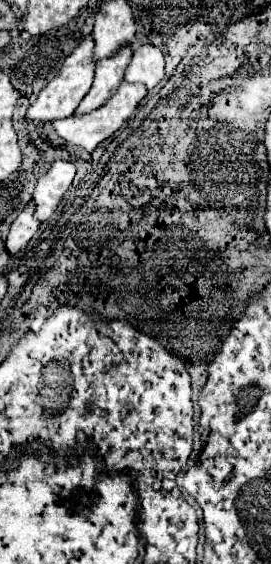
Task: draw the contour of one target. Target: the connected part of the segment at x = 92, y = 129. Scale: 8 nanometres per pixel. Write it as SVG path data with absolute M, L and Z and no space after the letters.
M124 81L124 83L120 85L118 93L116 93L104 107L100 107L100 109L88 113L88 115L80 115L80 117L78 117L78 115L72 115L72 117L68 117L68 119L58 119L58 121L52 123L52 125L54 125L56 133L58 133L64 141L68 141L68 143L72 143L72 145L78 145L78 147L86 149L88 153L92 153L102 141L106 141L110 135L114 135L114 133L124 125L124 121L134 113L134 109L138 107L138 103L140 103L144 97L146 97L146 87L144 87L144 85L140 85L140 83L130 85L130 83Z

